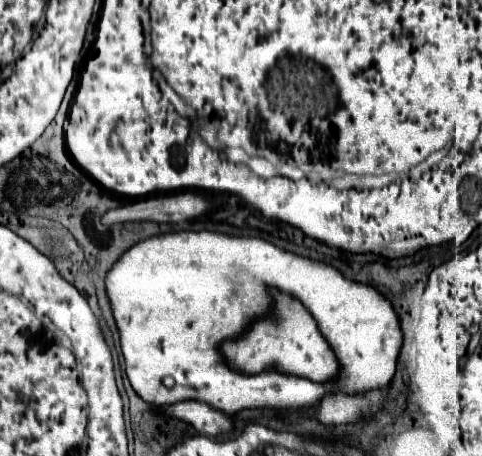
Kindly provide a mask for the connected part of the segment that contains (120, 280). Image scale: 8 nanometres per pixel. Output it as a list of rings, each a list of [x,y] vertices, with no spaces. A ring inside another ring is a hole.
[[[179,231],[179,233],[161,233],[161,235],[155,235],[155,237],[149,237],[149,239],[143,239],[143,241],[135,243],[133,247],[129,247],[111,265],[111,269],[109,269],[107,277],[105,277],[105,289],[107,289],[107,299],[109,299],[109,305],[111,305],[111,313],[113,313],[113,319],[115,319],[117,329],[119,329],[119,337],[121,337],[121,353],[125,357],[125,373],[127,373],[127,377],[131,381],[133,391],[145,403],[151,403],[151,405],[171,405],[171,403],[185,401],[185,399],[199,399],[199,401],[205,401],[205,403],[213,405],[215,409],[223,409],[225,413],[237,413],[241,409],[285,409],[285,407],[295,407],[295,405],[297,407],[301,407],[301,405],[313,405],[325,393],[329,393],[333,389],[341,389],[341,391],[353,395],[353,393],[363,393],[363,391],[369,391],[369,389],[375,389],[375,387],[389,385],[389,381],[393,379],[395,369],[397,369],[399,351],[403,347],[401,321],[399,321],[399,317],[397,317],[397,313],[393,309],[393,303],[381,291],[377,291],[371,285],[357,283],[357,281],[351,281],[351,279],[343,277],[341,271],[337,271],[329,263],[295,255],[295,253],[291,253],[287,249],[281,249],[281,247],[273,245],[267,239],[261,239],[261,237],[237,237],[237,235],[219,233],[219,231]],[[267,287],[277,287],[283,293],[289,293],[289,295],[297,297],[311,311],[311,315],[317,319],[317,325],[319,325],[321,333],[327,337],[327,341],[331,343],[331,347],[333,347],[333,351],[337,355],[337,359],[341,361],[341,379],[335,385],[319,385],[319,383],[313,383],[309,379],[301,379],[301,377],[293,377],[293,375],[283,375],[283,373],[277,373],[277,371],[263,371],[263,373],[257,373],[257,375],[251,375],[249,377],[249,375],[241,375],[237,371],[231,371],[227,367],[225,359],[219,353],[219,345],[221,345],[223,339],[233,339],[239,333],[243,333],[243,329],[247,327],[247,323],[251,323],[259,315],[265,315],[265,313],[271,311],[273,299],[267,293]]]

